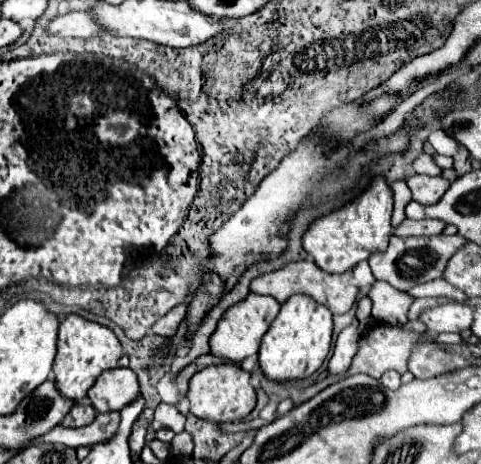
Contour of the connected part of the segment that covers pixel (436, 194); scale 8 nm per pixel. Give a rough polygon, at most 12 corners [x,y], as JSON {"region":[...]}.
{"region":[[413,175],[407,185],[413,201],[437,203],[449,189],[443,177]]}

